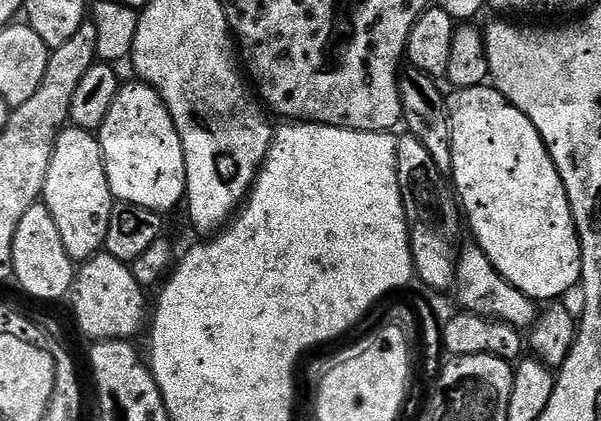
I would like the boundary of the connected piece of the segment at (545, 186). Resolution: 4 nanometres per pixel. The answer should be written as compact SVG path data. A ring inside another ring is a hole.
M486 84L467 88L466 90L457 90L456 93L448 99L449 104L449 127L451 128L451 156L453 157L453 173L451 175L451 185L459 199L459 205L463 211L464 221L473 229L476 245L481 247L482 252L491 260L491 264L505 279L508 280L519 292L523 292L529 298L536 300L541 304L549 304L554 300L560 299L560 294L565 294L569 289L576 287L581 280L581 241L577 235L577 225L571 212L569 197L565 191L563 180L551 160L548 148L545 142L539 136L535 124L519 112L505 97L500 94L492 85Z

